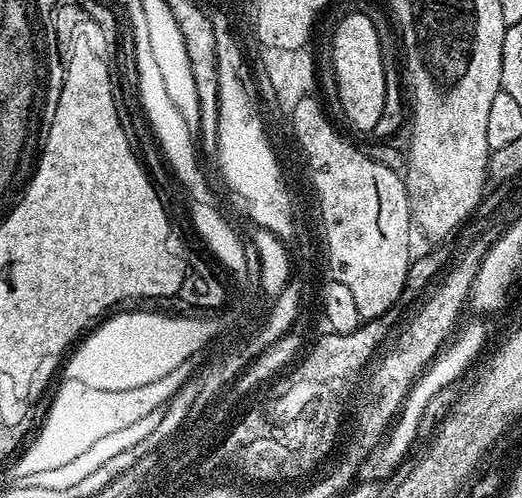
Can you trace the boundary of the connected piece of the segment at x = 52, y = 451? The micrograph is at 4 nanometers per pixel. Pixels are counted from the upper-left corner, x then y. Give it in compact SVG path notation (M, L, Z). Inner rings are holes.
M199 355L189 357L181 361L181 365L173 369L173 373L165 373L165 377L157 377L157 381L149 381L149 385L141 385L137 389L93 389L89 385L81 385L81 381L64 378L63 384L55 391L51 408L45 411L34 432L35 440L26 444L28 454L22 470L37 469L40 472L69 465L73 457L85 453L85 449L89 449L89 445L94 445L100 437L106 437L148 413L166 408L166 403L170 404L176 393L196 377L201 367L200 361Z

